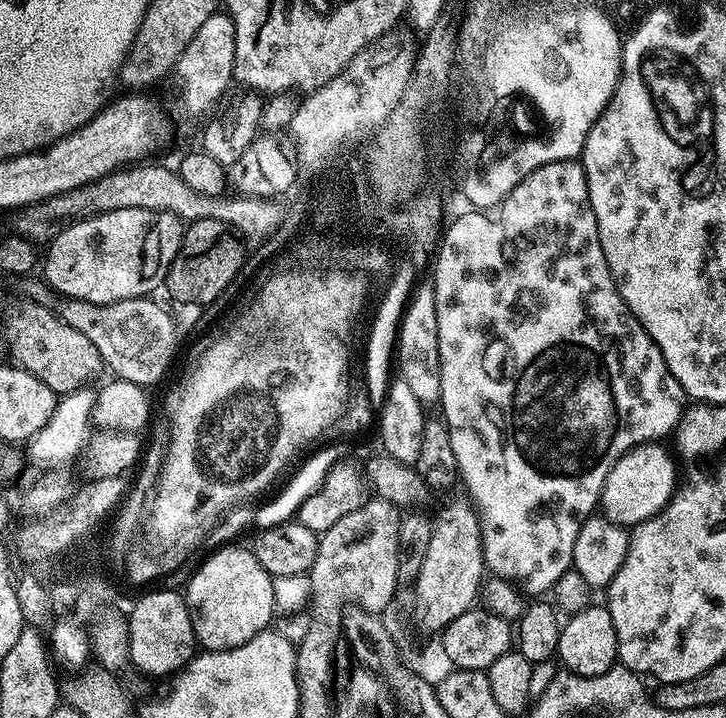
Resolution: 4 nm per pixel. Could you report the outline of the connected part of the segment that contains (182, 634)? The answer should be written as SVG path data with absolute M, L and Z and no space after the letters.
M148 592L133 606L132 613L127 613L126 619L130 634L130 658L137 673L171 677L197 655L198 645L188 613L188 601L181 593L179 596L176 592Z

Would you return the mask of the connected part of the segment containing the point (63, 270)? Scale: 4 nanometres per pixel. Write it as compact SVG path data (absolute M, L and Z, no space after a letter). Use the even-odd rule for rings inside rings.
M122 209L99 213L89 220L78 220L64 228L47 245L48 257L43 257L43 279L53 292L64 298L85 300L98 304L122 299L147 297L165 283L168 268L172 265L183 236L182 221L175 214L158 209Z

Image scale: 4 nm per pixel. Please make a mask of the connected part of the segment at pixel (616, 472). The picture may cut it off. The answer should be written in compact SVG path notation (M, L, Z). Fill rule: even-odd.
M660 442L639 444L631 448L606 474L606 482L600 491L599 511L610 522L621 526L635 526L643 520L657 516L672 499L678 483L678 464Z

